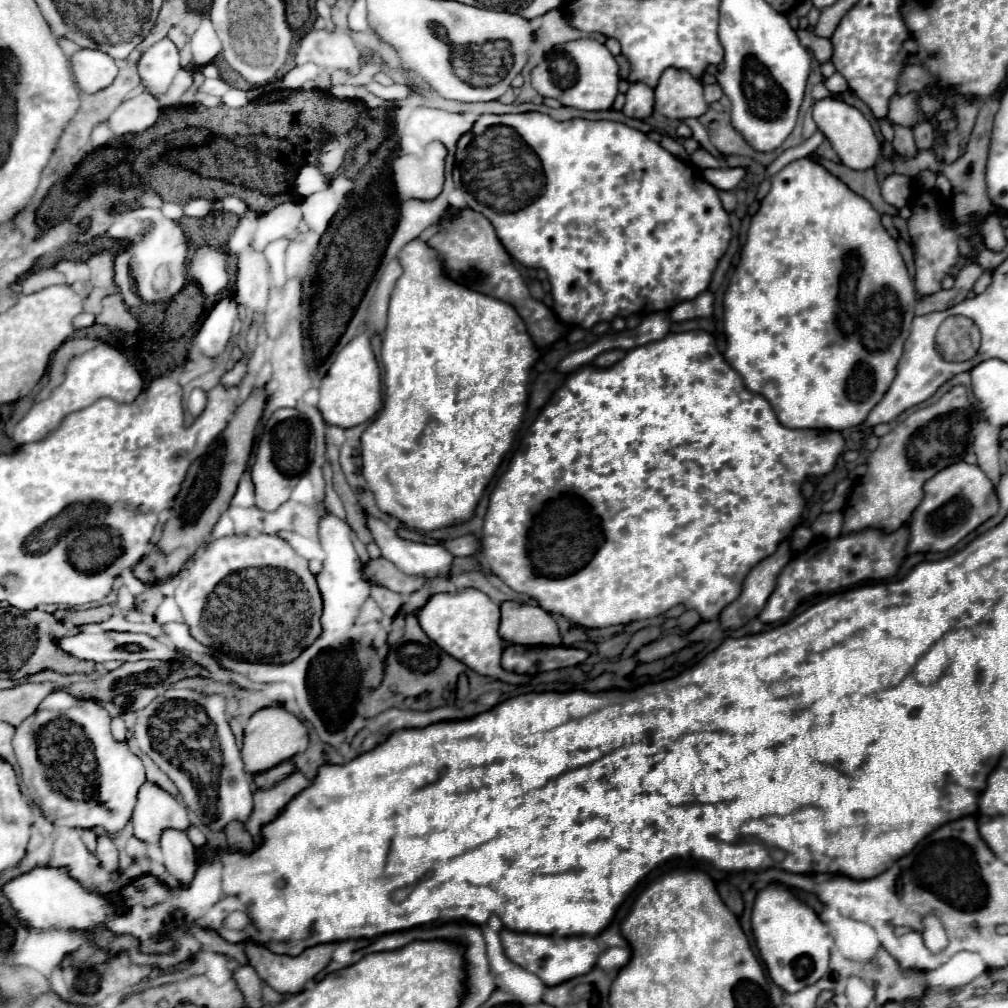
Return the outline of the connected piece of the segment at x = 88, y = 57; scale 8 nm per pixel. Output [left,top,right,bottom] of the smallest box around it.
[71,50,115,94]

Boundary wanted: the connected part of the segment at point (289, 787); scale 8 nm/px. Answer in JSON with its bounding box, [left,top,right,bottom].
[245,770,309,842]

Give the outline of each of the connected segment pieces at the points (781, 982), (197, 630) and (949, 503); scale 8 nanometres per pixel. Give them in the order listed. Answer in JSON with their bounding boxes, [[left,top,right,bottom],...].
[[751,882,831,992],[177,536,321,662],[907,462,997,552]]

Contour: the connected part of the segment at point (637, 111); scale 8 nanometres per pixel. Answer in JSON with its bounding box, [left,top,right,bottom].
[623,82,653,120]

